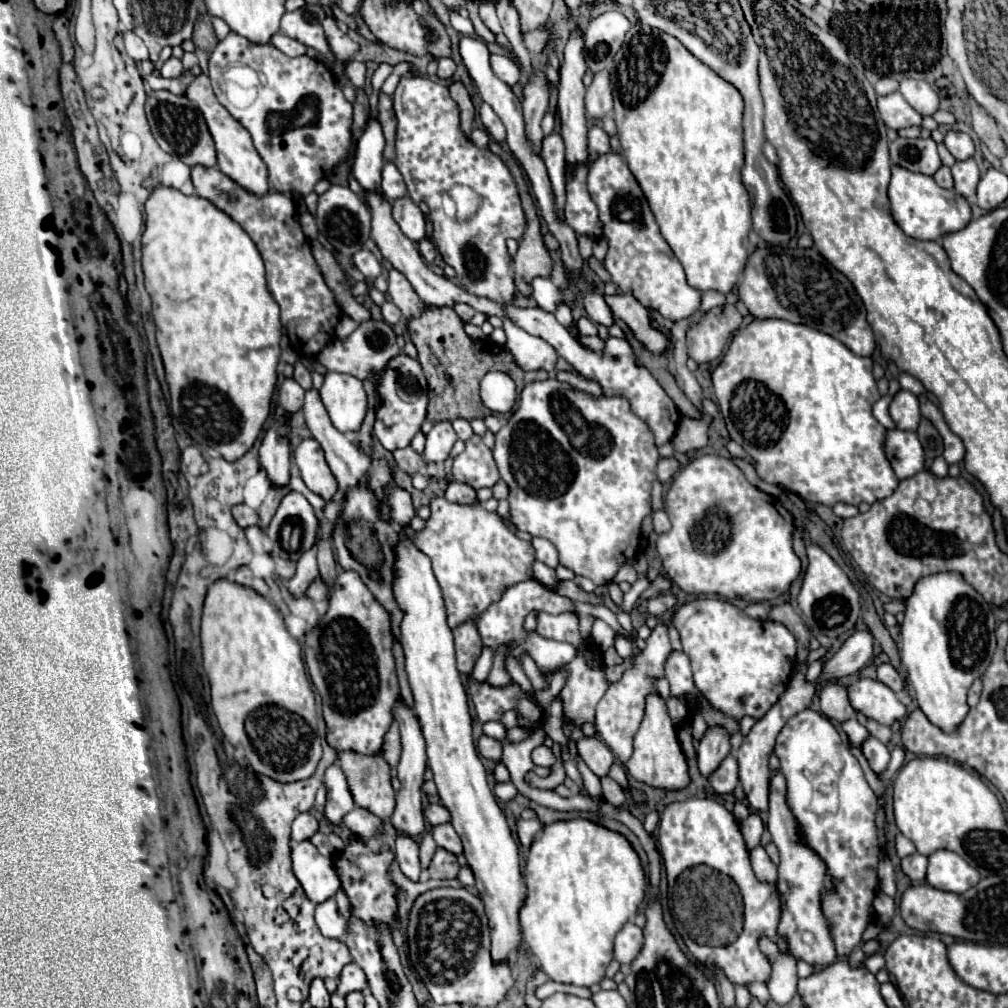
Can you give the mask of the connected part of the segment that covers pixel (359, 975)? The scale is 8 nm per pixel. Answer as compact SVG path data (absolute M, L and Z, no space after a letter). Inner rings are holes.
M349 962L343 968L343 972L341 972L337 994L339 996L347 996L353 990L365 990L365 988L367 988L367 976L365 976L365 972L355 962Z

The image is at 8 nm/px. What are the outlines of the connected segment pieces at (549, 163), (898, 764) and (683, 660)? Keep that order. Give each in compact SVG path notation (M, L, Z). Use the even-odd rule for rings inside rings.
M551 132L543 138L541 156L545 160L553 192L555 192L555 208L559 218L563 218L563 204L565 204L565 144L559 132Z
M895 746L891 749L891 759L888 768L879 776L882 780L890 779L902 766L905 759L905 751L902 747Z
M671 652L671 656L667 658L667 664L665 664L665 674L667 674L673 696L695 690L691 662L685 652Z

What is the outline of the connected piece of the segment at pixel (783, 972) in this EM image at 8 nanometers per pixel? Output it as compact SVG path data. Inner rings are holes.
M769 938L761 940L761 950L769 956L769 960L773 962L773 972L771 972L771 980L767 984L771 998L779 1004L779 1006L787 1006L791 1002L791 998L797 994L797 960L791 954L783 954L777 944Z

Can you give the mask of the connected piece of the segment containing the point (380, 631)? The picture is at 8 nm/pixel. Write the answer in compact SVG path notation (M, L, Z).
M341 572L333 594L329 596L329 610L319 622L319 646L305 646L305 662L309 676L323 700L323 718L327 722L327 742L337 752L353 750L357 754L377 754L383 736L393 722L393 708L401 700L399 680L393 658L393 634L387 610L365 590L365 584L353 572Z

